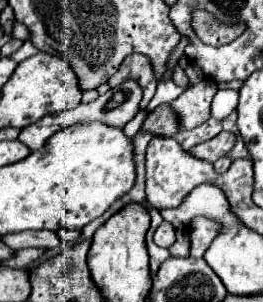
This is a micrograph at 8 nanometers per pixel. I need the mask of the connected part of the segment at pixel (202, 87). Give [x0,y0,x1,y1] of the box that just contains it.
[169,79,217,129]

